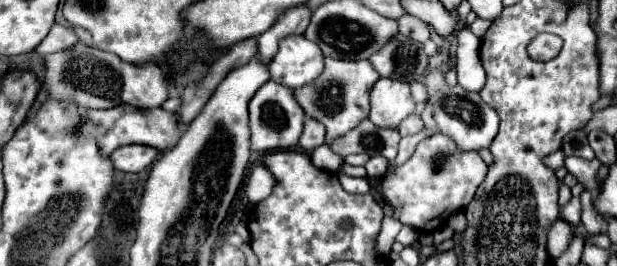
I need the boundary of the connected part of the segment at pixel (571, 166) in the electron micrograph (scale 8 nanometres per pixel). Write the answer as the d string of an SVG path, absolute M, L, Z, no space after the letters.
M565 156L565 168L577 176L577 180L587 188L591 190L591 194L595 196L597 194L597 188L599 188L599 182L595 180L595 174L599 170L599 162L593 160L583 160L583 158L577 158L577 156Z

